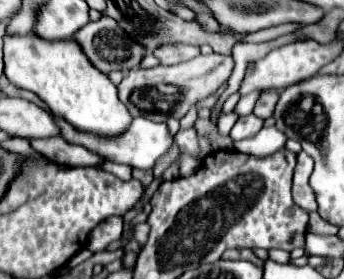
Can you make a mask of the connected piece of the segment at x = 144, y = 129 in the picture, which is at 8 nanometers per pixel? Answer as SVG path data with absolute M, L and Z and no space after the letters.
M55 117L55 121L59 121L59 129L63 129L61 137L69 143L79 143L99 155L103 155L105 159L113 161L113 163L121 163L121 165L129 165L131 169L143 169L143 171L151 171L155 167L155 163L173 147L173 137L167 129L167 123L151 123L141 119L133 119L131 129L127 133L123 133L123 137L115 137L115 141L95 141L95 137L87 137L87 133L75 133L75 129L71 129L71 125L67 125L63 119Z

